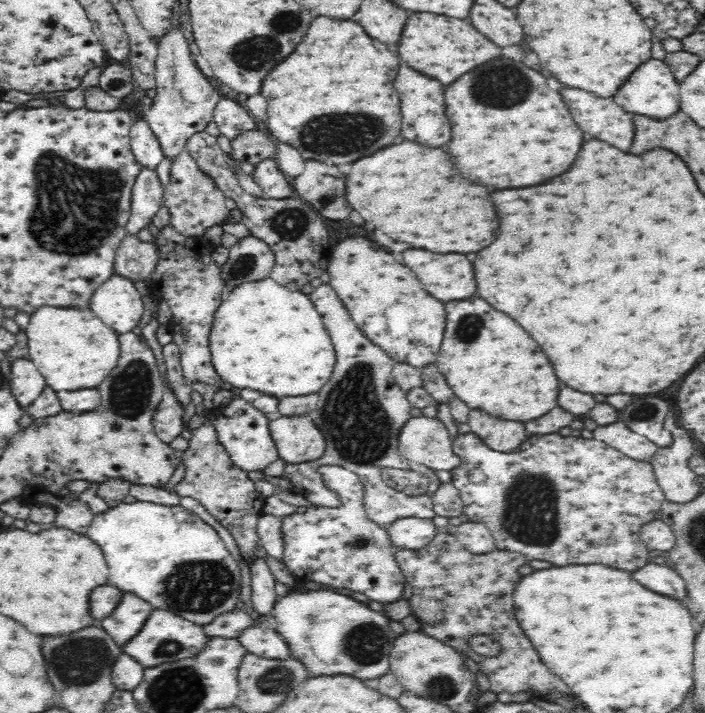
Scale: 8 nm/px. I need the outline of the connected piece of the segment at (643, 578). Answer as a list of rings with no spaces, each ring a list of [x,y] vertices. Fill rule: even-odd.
[[[649,560],[643,567],[632,572],[634,580],[644,584],[646,588],[662,594],[670,594],[676,598],[684,596],[684,581],[681,576],[666,563],[658,564]]]

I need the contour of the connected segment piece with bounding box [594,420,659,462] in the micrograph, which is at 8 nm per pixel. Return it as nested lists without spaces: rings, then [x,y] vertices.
[[[618,420],[616,424],[610,424],[610,426],[598,426],[594,430],[594,438],[614,446],[616,450],[629,458],[644,462],[650,461],[659,446],[645,436],[634,434],[624,422]]]

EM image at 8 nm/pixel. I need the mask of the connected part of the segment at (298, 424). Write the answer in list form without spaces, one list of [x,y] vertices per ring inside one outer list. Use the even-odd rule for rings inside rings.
[[[282,416],[272,420],[269,427],[277,450],[286,463],[314,461],[326,451],[323,432],[306,416]]]

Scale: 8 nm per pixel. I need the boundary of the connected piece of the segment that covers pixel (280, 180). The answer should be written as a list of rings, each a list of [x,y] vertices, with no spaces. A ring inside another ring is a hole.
[[[266,159],[257,164],[252,176],[262,189],[264,199],[282,200],[294,194],[288,178],[278,168],[274,159]]]

